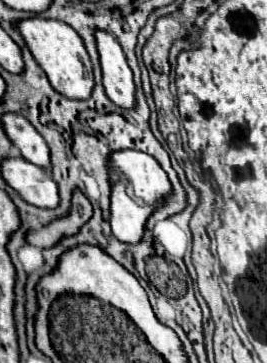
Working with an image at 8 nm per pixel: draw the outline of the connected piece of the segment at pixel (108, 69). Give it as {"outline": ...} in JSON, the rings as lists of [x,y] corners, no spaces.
{"outline":[[[97,31],[97,47],[101,55],[103,87],[107,97],[119,107],[135,107],[135,83],[133,71],[127,65],[125,53],[111,33]]]}

